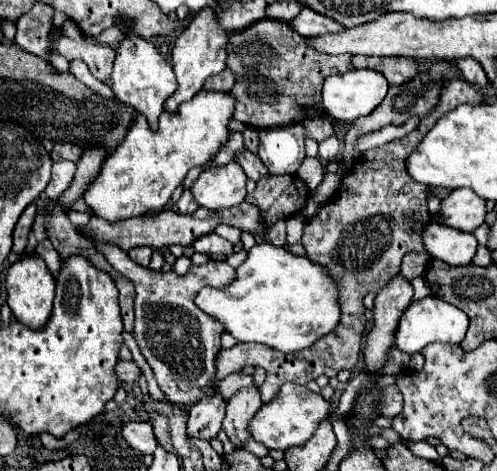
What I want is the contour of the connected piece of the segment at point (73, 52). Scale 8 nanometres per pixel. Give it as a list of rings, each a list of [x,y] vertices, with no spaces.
[[[73,20],[63,22],[61,36],[53,40],[51,50],[65,56],[67,60],[83,60],[97,80],[109,82],[113,60],[115,60],[115,50],[107,44],[99,44],[95,40],[85,38],[81,28],[77,28]]]

